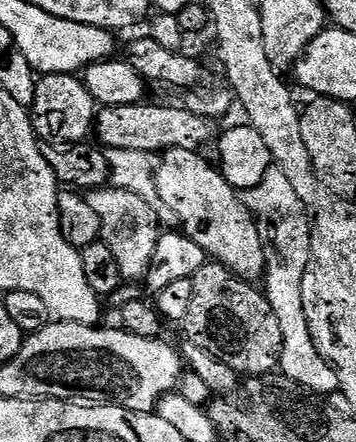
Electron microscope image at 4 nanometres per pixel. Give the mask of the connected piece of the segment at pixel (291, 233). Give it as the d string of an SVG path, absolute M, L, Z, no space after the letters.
M276 167L267 171L265 182L257 189L252 190L251 197L257 202L252 202L251 208L254 218L263 226L263 237L270 246L277 248L277 253L281 256L281 261L287 268L293 269L293 285L289 285L286 289L281 289L275 296L275 304L273 310L275 315L279 315L279 327L283 331L283 347L281 348L281 364L280 372L284 376L289 377L295 383L302 385L306 391L318 395L336 394L339 386L337 384L337 370L333 368L330 362L319 355L319 351L315 347L315 343L311 339L311 331L307 323L307 315L303 311L303 291L301 284L303 283L303 275L305 268L309 265L309 252L311 251L311 221L307 216L307 206L299 199L299 195L295 195L294 189L291 188L287 175L283 175L283 171Z

